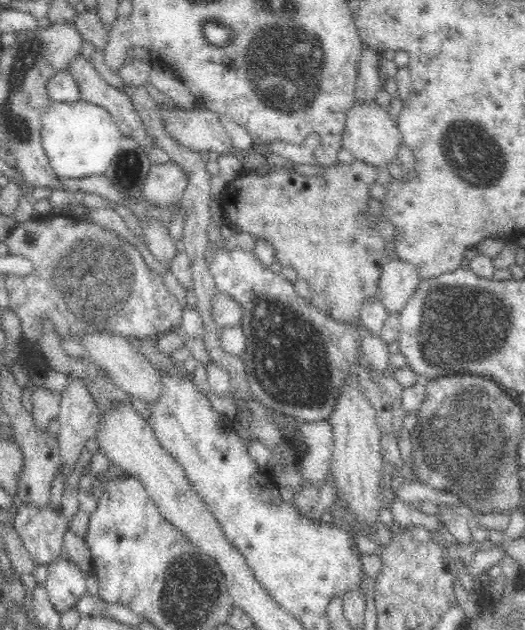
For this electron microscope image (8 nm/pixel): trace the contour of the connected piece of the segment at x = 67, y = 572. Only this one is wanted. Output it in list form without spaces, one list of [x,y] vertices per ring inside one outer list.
[[[63,556],[53,560],[47,569],[48,576],[43,585],[52,609],[57,614],[75,610],[77,602],[87,594],[87,575]]]

